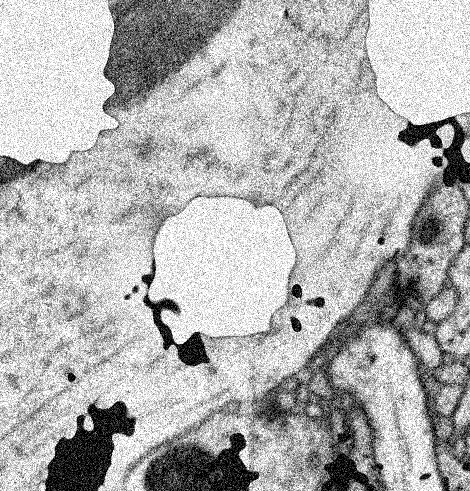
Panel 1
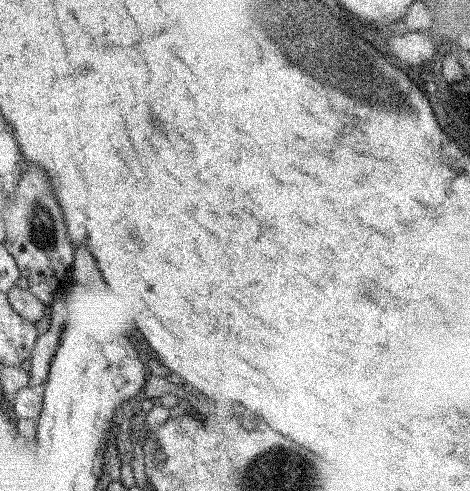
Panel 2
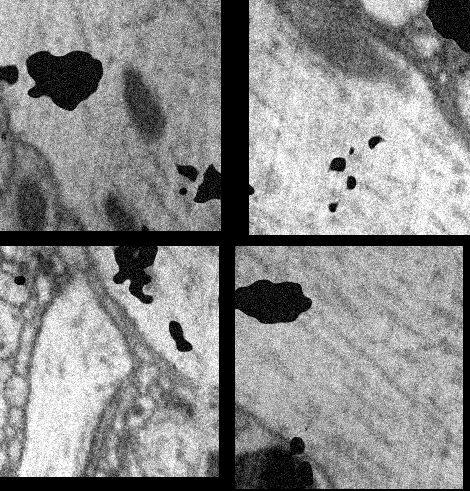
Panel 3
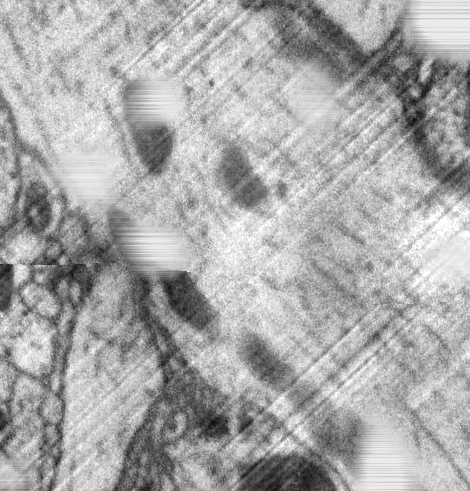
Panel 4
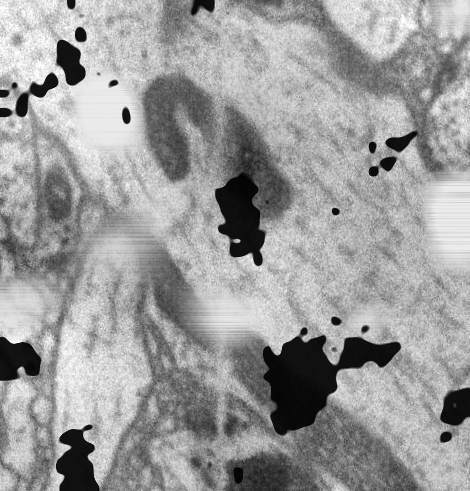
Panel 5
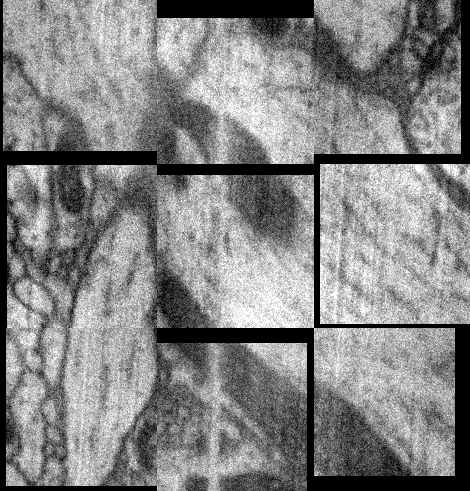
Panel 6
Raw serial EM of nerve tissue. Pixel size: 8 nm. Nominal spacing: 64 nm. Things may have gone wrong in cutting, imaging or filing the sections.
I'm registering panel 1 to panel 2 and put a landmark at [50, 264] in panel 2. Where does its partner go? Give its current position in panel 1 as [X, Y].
[419, 264]

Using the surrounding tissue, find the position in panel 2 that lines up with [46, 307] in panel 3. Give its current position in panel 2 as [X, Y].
[63, 321]

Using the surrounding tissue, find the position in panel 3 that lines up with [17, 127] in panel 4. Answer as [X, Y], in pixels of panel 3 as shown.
[16, 113]

